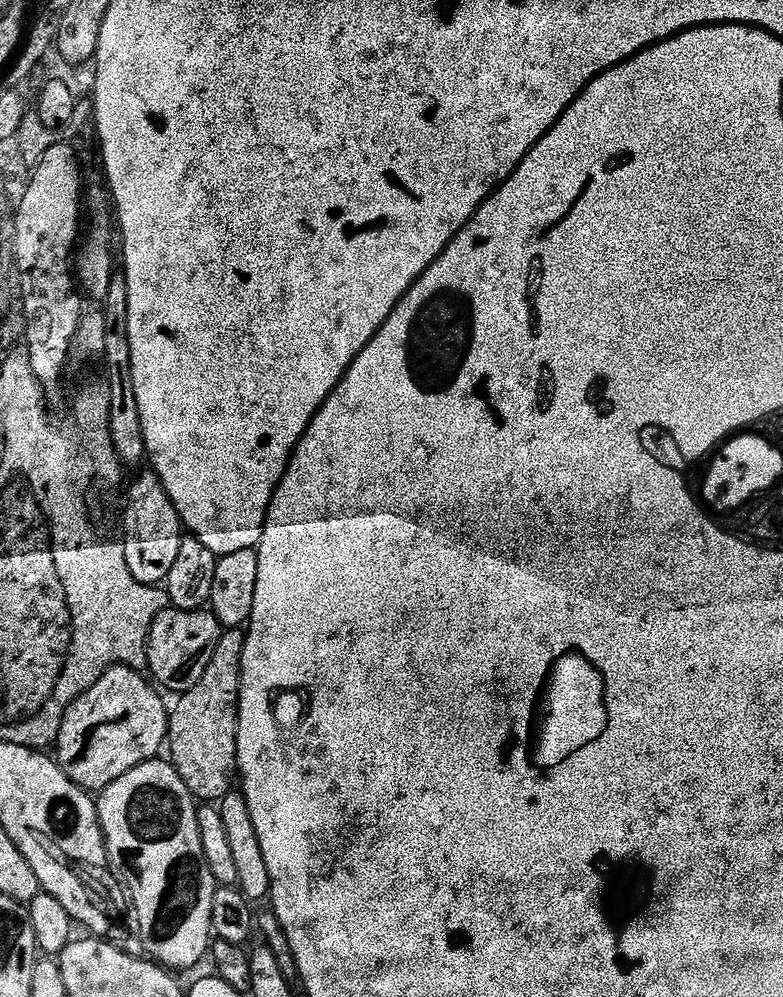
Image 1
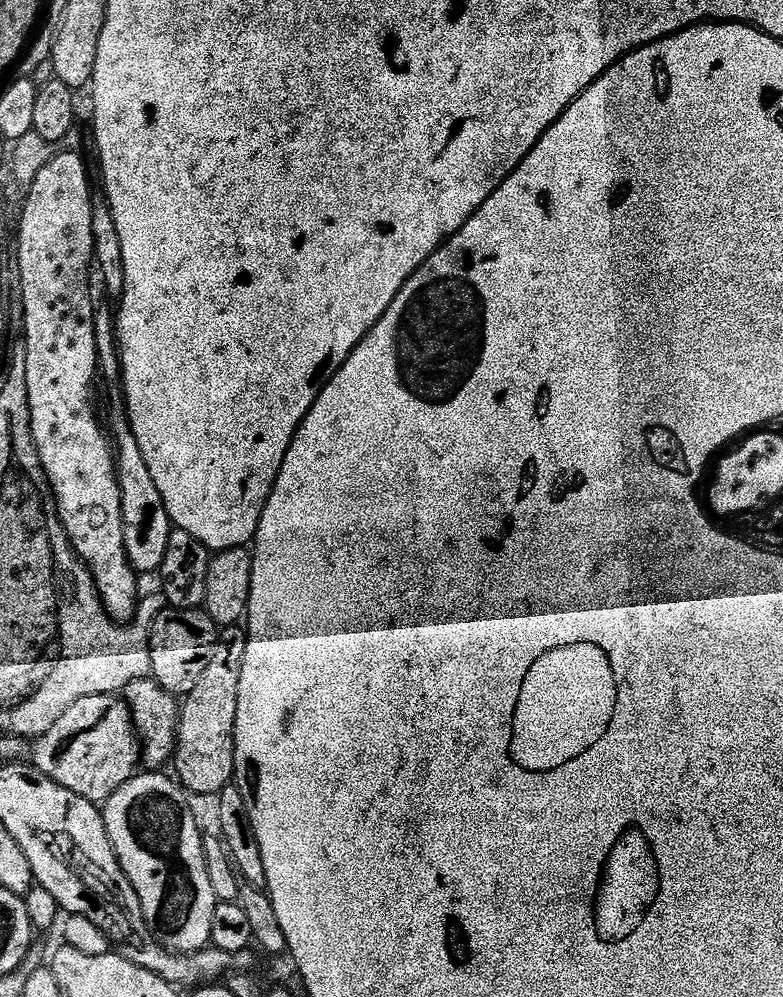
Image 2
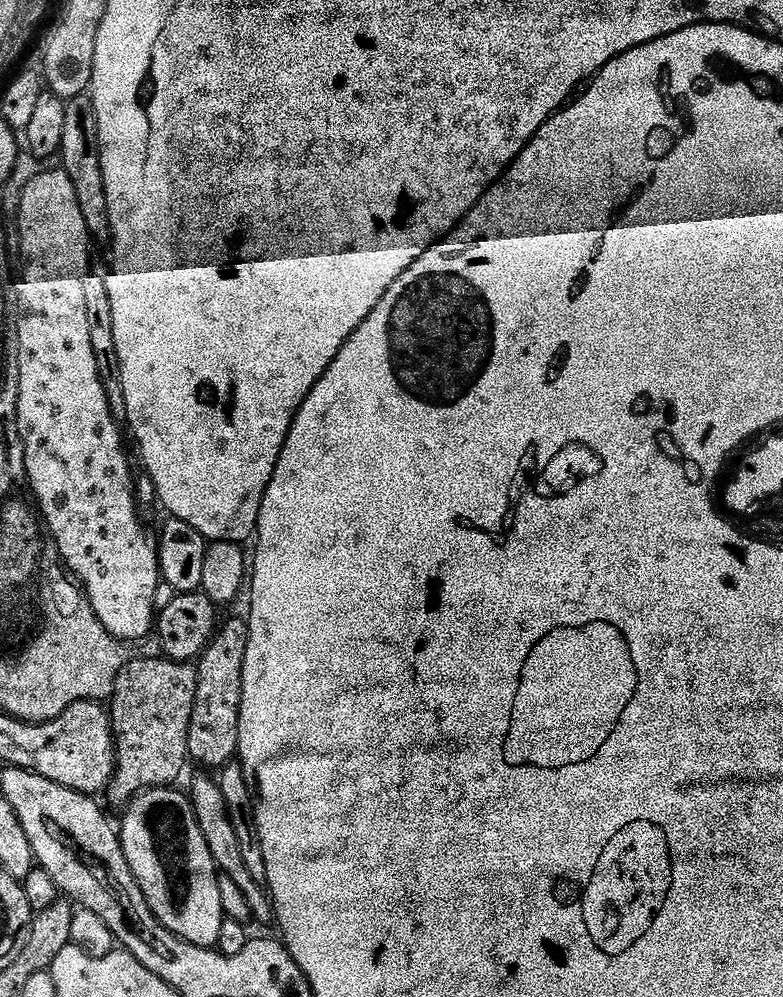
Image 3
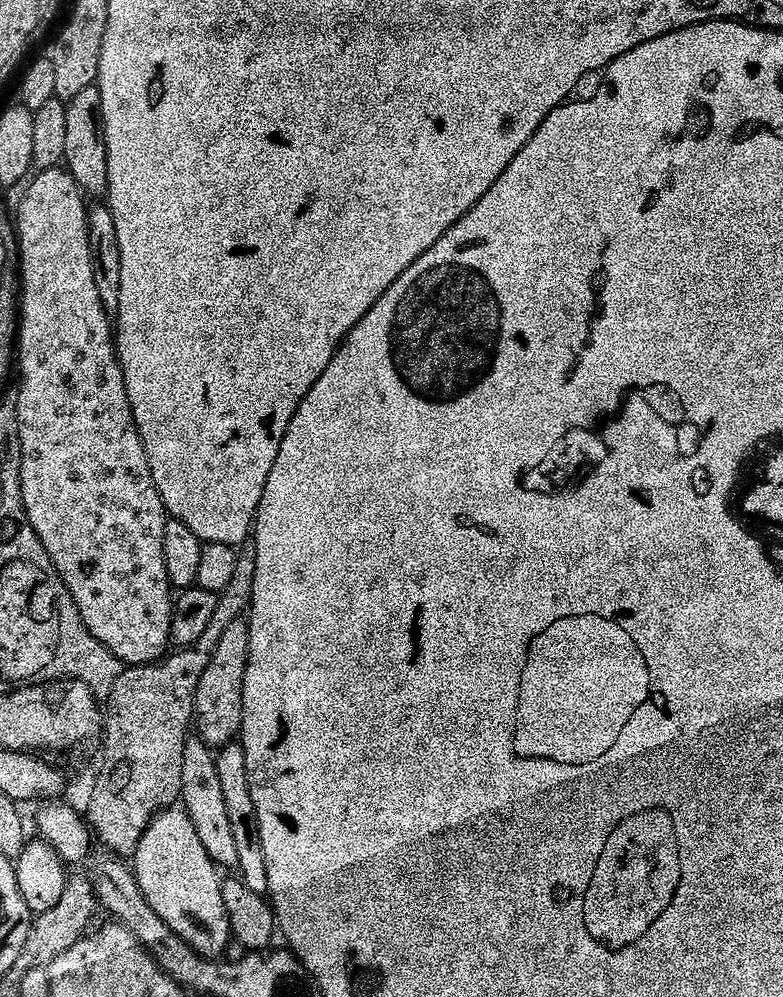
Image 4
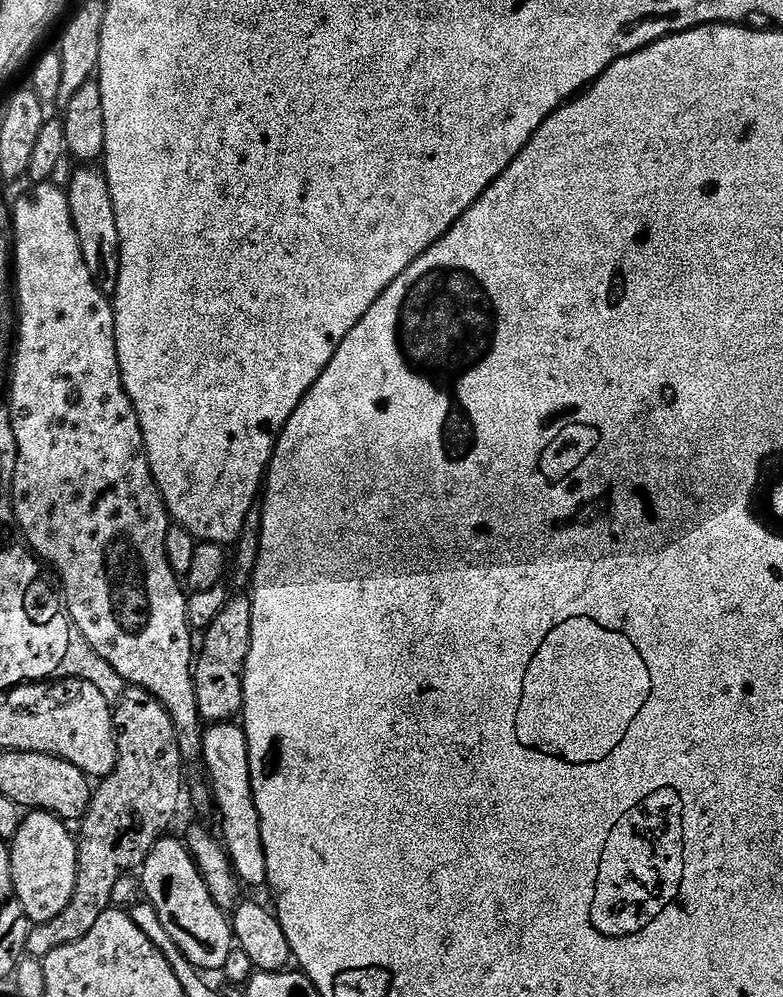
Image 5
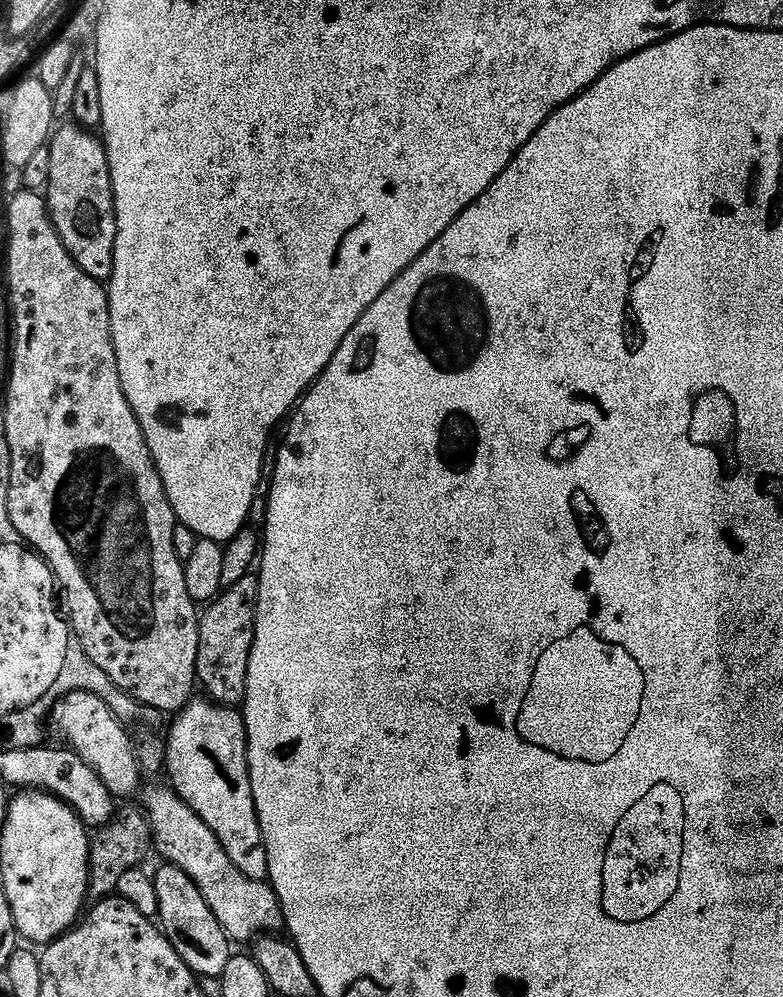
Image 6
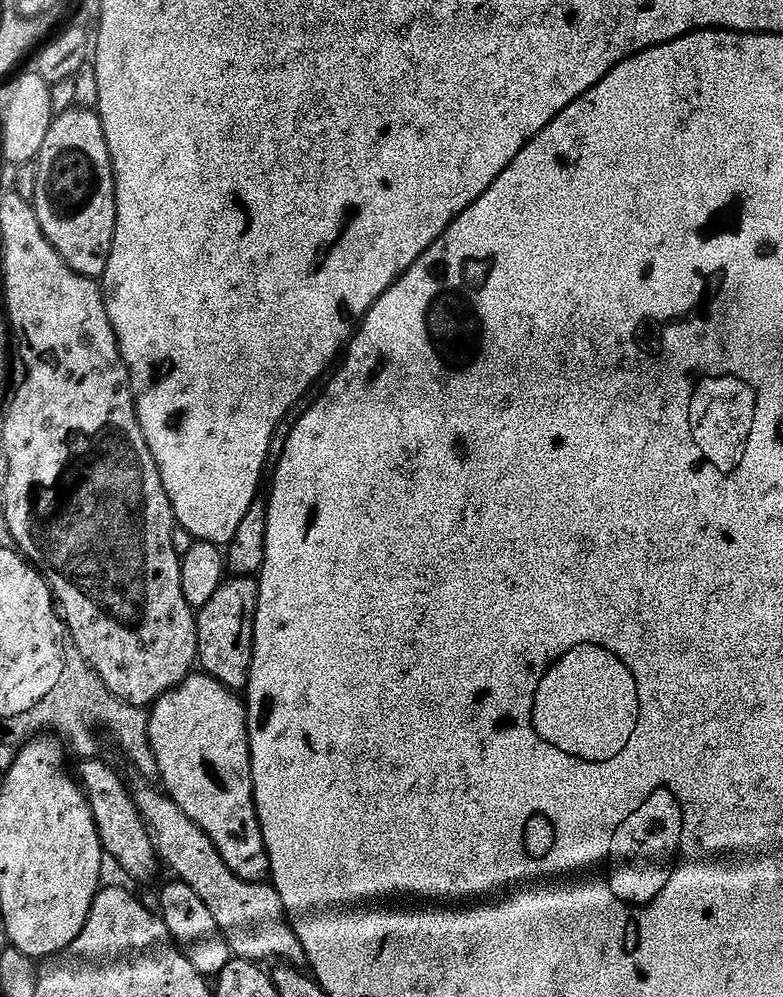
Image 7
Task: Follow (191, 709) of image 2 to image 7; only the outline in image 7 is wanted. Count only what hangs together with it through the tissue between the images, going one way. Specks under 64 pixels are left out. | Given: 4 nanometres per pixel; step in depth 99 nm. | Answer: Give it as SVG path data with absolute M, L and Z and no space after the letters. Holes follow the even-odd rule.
M250 576L225 579L222 586L196 612L198 664L207 675L222 682L231 692L243 693L248 687L248 672L252 668L252 647L256 625L256 603L260 593L259 583Z

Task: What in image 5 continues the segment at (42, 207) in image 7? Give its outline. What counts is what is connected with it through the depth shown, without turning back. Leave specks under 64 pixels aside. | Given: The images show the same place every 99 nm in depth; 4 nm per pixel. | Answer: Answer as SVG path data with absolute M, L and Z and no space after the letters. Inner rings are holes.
M80 166L80 169L72 176L72 181L66 184L68 201L70 202L70 214L74 218L74 230L78 230L78 242L82 246L82 254L86 258L86 266L90 266L90 274L105 294L115 293L118 286L118 274L120 273L120 235L118 234L118 222L114 214L114 202L110 198L110 186L103 171L96 166Z

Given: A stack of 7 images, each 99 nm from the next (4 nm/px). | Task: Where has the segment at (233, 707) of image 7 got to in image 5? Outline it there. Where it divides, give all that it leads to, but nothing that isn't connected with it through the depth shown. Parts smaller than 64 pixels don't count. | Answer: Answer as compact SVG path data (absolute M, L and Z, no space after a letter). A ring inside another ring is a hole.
M216 722L205 731L202 745L202 768L205 768L206 779L212 789L212 799L215 811L220 811L220 828L224 831L222 843L228 850L228 857L232 860L232 868L241 885L252 888L264 888L268 883L266 874L266 850L262 846L262 830L258 818L258 806L252 797L252 779L250 778L250 750L248 739L243 727L236 722Z

